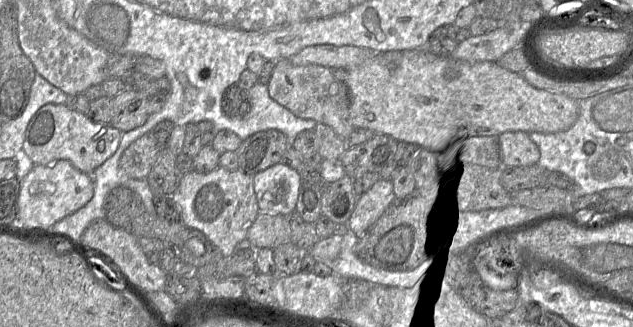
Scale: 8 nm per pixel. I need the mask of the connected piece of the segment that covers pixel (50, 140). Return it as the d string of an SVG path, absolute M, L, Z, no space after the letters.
M47 104L30 119L22 150L34 165L50 165L66 160L79 171L92 174L115 153L121 136L122 132L117 128L95 122L87 114L75 111L66 104Z

